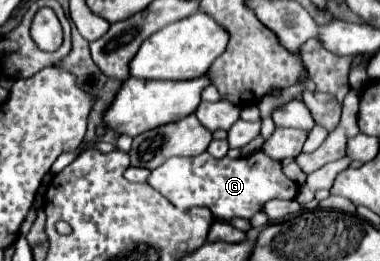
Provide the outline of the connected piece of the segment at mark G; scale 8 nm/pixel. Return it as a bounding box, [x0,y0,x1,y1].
[148,150,298,220]

